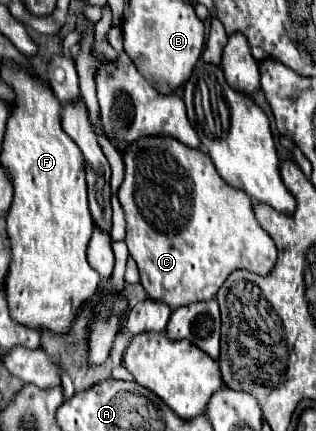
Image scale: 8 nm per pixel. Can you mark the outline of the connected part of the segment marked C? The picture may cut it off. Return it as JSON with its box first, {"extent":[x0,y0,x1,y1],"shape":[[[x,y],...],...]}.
{"extent":[118,135,276,309],"shape":[[[152,135],[130,143],[124,153],[126,175],[118,189],[120,203],[126,211],[126,243],[138,263],[140,283],[150,299],[166,301],[172,309],[194,301],[210,301],[234,269],[248,269],[268,275],[276,261],[276,245],[254,217],[254,205],[242,189],[234,189],[218,177],[214,163],[204,151],[192,149],[174,137]]]}

